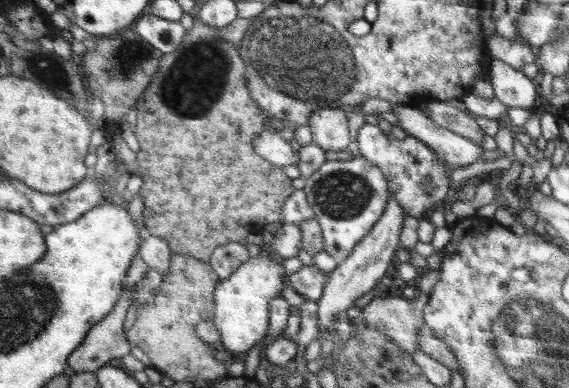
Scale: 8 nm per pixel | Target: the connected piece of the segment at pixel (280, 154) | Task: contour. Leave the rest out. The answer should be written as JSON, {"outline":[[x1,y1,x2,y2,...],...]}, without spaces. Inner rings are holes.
{"outline":[[263,130,253,141,256,153,262,158,280,168,299,165,299,156,280,133,272,130]]}

